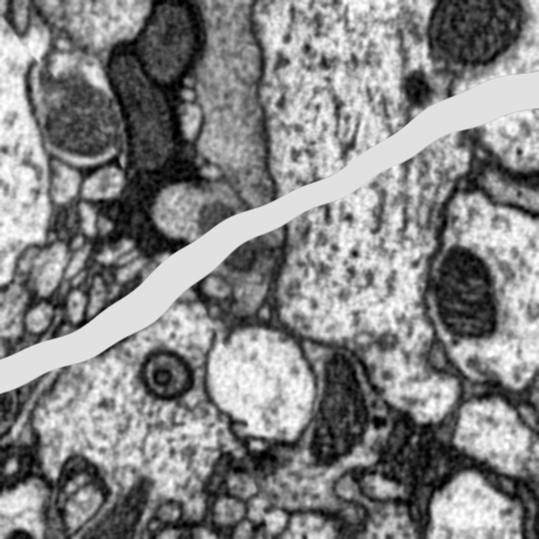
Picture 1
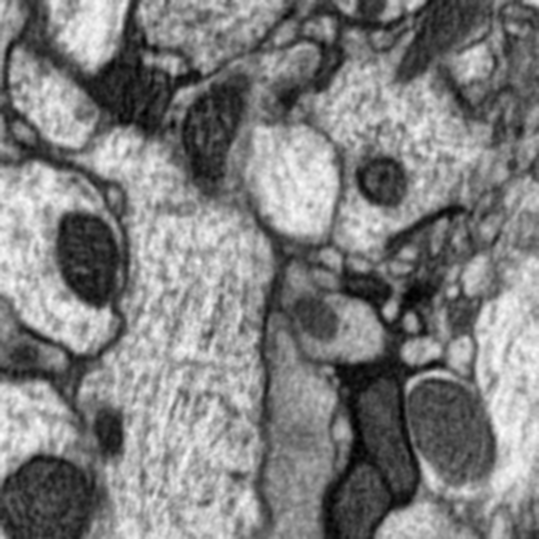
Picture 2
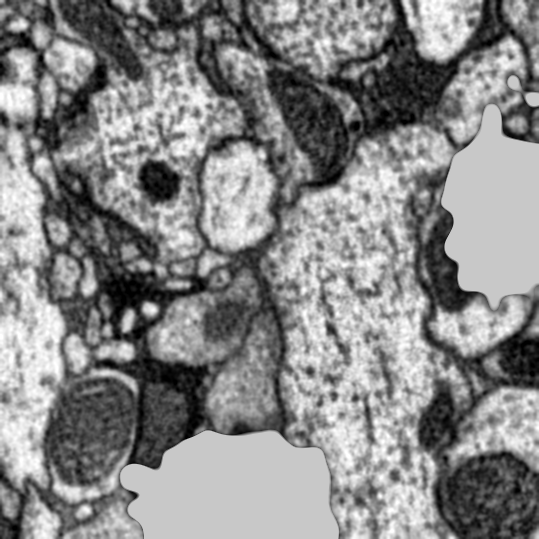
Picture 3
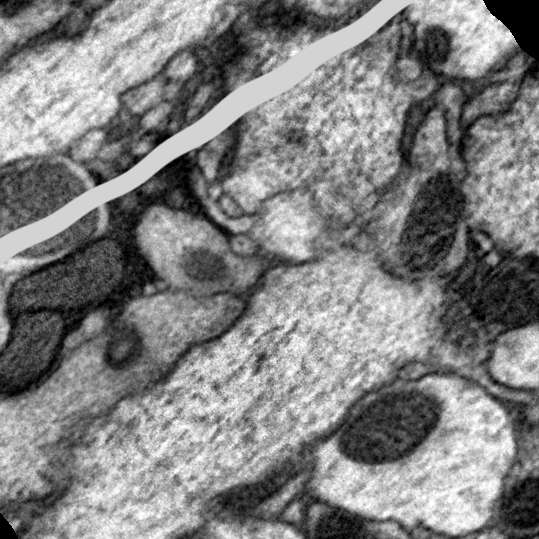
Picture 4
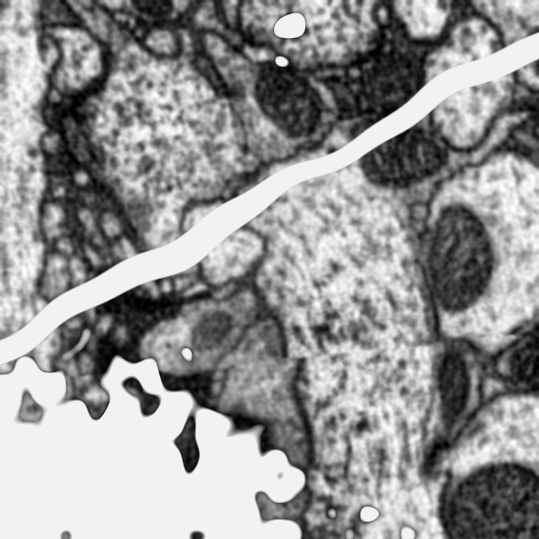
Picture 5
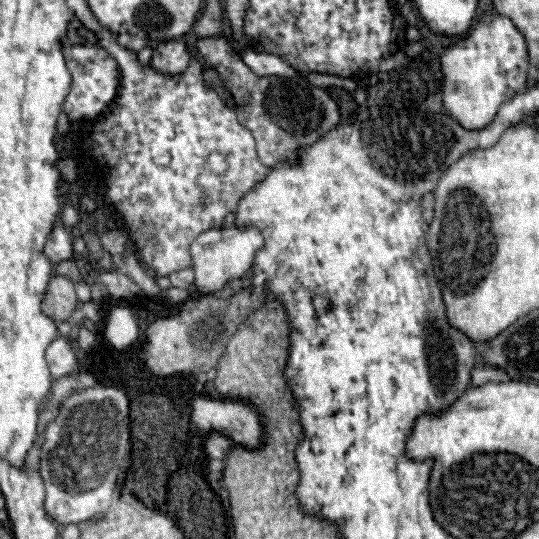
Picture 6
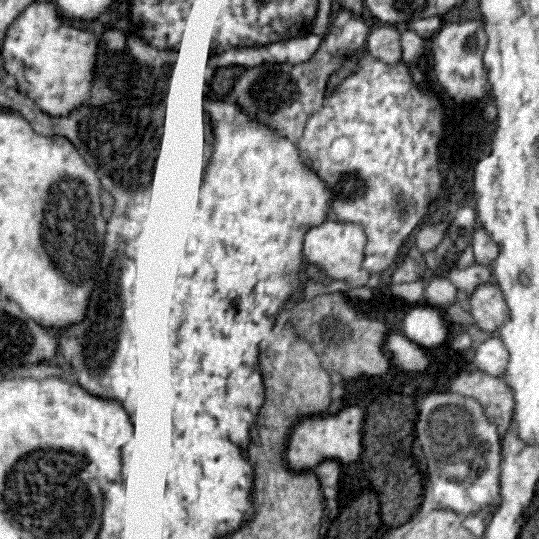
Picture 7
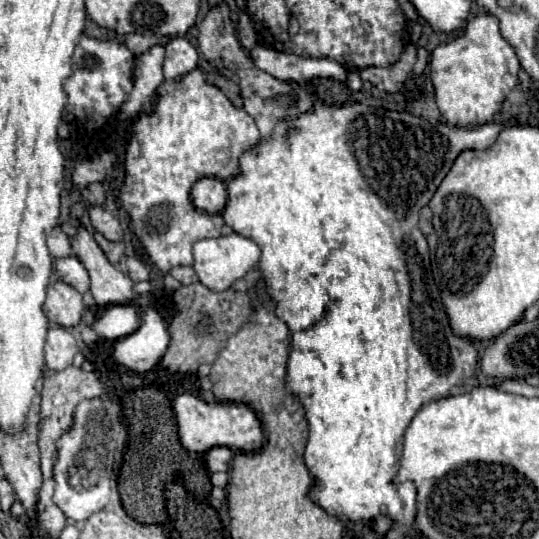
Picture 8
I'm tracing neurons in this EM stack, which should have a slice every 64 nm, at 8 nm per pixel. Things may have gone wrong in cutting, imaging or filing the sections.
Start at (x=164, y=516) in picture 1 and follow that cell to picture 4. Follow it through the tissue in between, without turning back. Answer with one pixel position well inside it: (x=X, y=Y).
(x=409, y=69)

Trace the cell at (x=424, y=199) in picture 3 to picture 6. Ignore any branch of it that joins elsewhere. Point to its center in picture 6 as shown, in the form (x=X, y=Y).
(x=428, y=202)

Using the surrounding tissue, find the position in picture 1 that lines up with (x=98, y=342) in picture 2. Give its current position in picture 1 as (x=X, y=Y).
(x=456, y=206)

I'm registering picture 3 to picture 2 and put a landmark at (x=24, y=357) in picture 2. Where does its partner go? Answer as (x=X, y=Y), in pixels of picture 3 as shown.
(x=524, y=363)

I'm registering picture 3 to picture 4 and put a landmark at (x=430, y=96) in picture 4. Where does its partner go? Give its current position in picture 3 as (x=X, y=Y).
(x=202, y=40)

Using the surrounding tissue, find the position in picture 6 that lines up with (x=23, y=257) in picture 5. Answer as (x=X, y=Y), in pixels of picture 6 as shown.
(x=28, y=275)

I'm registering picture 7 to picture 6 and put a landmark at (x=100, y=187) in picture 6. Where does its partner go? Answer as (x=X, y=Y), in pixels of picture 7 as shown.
(x=451, y=170)

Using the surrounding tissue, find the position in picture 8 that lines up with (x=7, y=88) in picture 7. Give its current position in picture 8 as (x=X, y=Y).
(x=518, y=105)

